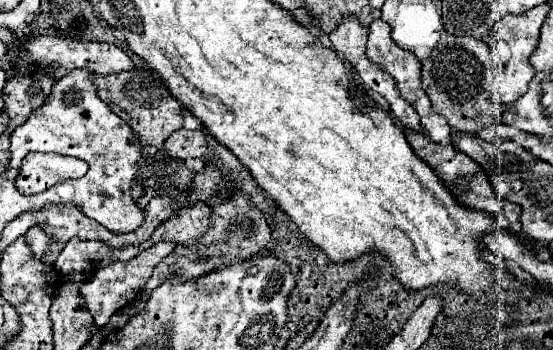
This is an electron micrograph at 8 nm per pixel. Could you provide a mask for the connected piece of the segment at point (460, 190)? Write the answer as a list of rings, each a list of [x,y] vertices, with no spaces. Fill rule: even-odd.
[[[406,130],[406,136],[408,136],[408,142],[412,146],[412,150],[416,152],[418,158],[422,158],[428,166],[434,168],[434,172],[444,180],[444,184],[452,190],[452,194],[460,200],[460,204],[464,206],[470,206],[470,208],[476,208],[476,210],[484,210],[484,212],[490,212],[494,214],[496,218],[504,218],[508,226],[516,226],[518,224],[518,218],[520,218],[520,212],[522,208],[518,204],[512,204],[508,200],[504,200],[504,206],[502,206],[502,200],[496,196],[488,176],[484,174],[484,170],[480,170],[480,166],[468,158],[464,152],[460,150],[454,150],[450,144],[448,146],[442,146],[442,144],[436,144],[432,142],[430,138],[422,136],[422,134],[412,134],[412,130]],[[440,152],[442,154],[436,154]]]

